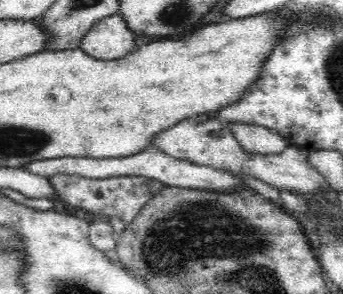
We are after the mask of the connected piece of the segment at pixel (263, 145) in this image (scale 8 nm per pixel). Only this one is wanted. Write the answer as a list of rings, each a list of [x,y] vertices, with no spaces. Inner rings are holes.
[[[228,122],[228,126],[241,149],[249,155],[273,155],[289,146],[290,141],[281,134],[257,124]]]

